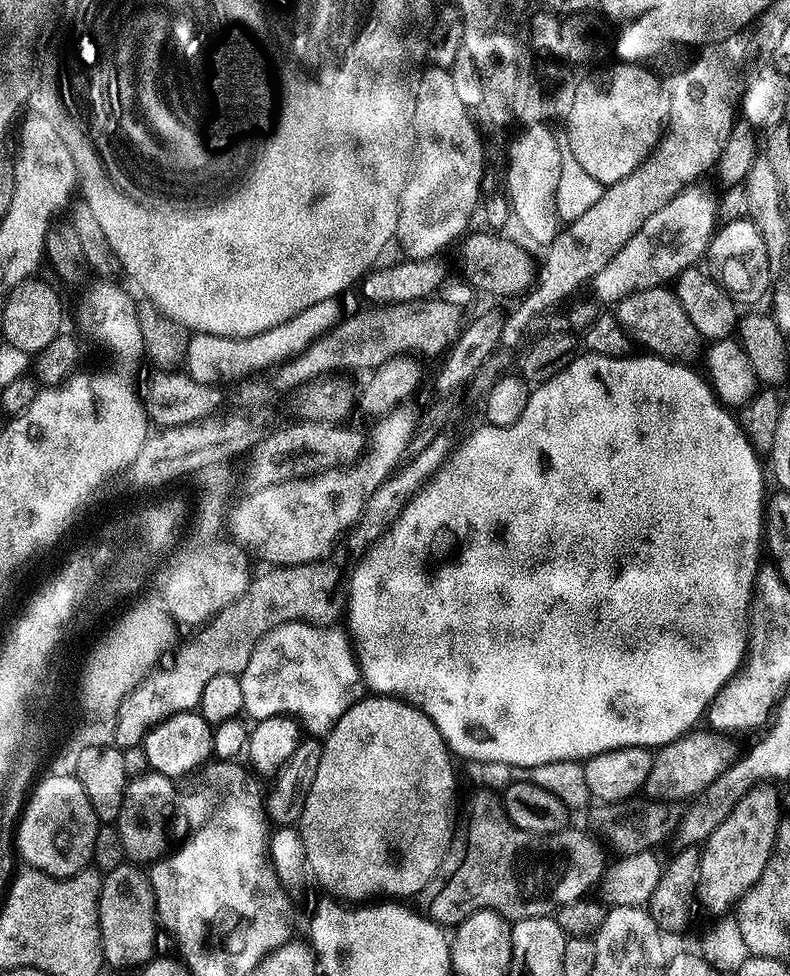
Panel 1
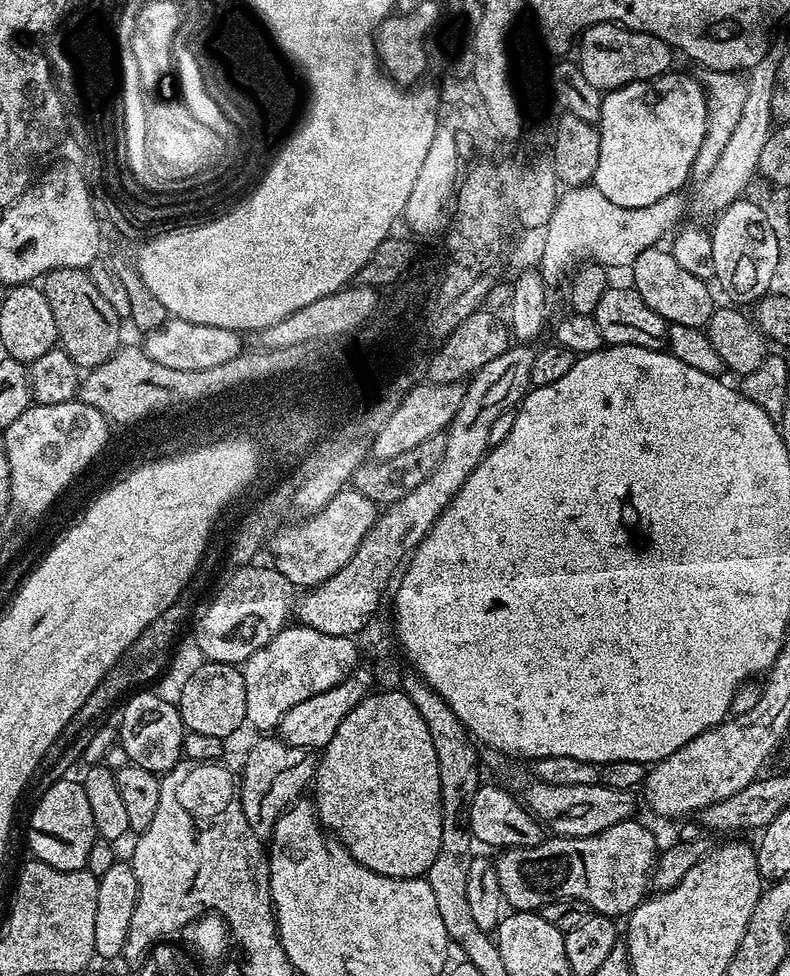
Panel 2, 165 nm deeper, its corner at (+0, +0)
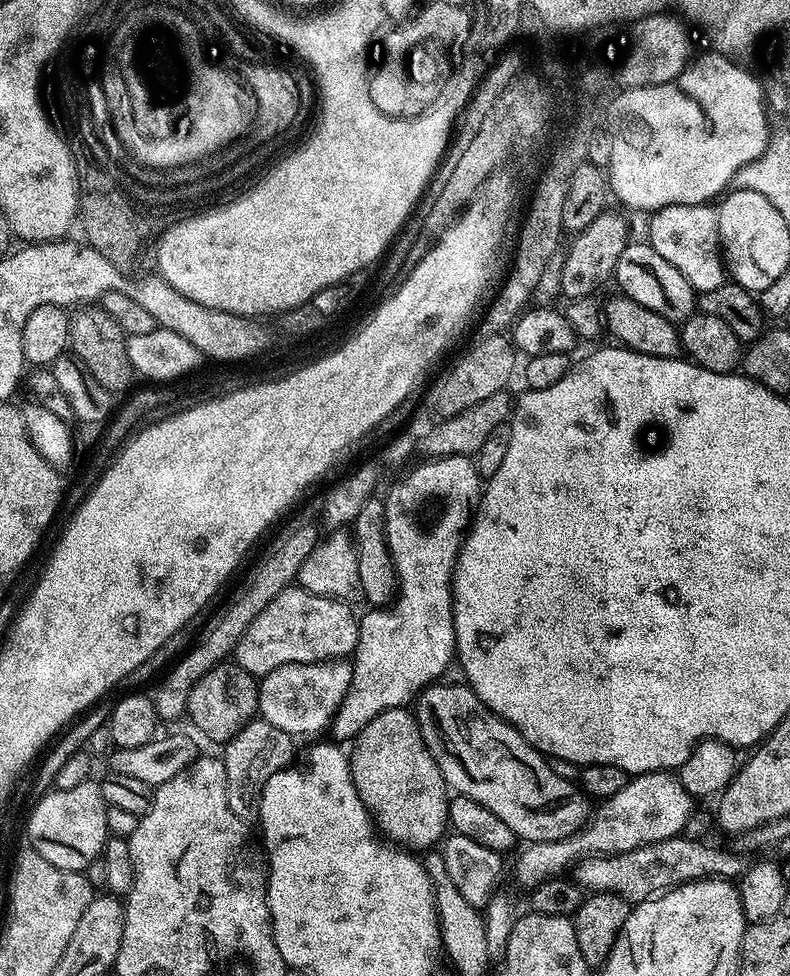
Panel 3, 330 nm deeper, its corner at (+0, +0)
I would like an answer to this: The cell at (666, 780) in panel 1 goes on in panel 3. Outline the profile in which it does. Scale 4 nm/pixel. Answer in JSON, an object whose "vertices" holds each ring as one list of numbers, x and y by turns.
{"vertices":[[433,682,420,693,414,715,449,789,494,810,524,842,566,839,584,828,594,812,588,793,554,774,549,757,486,707,467,683,444,683]]}

